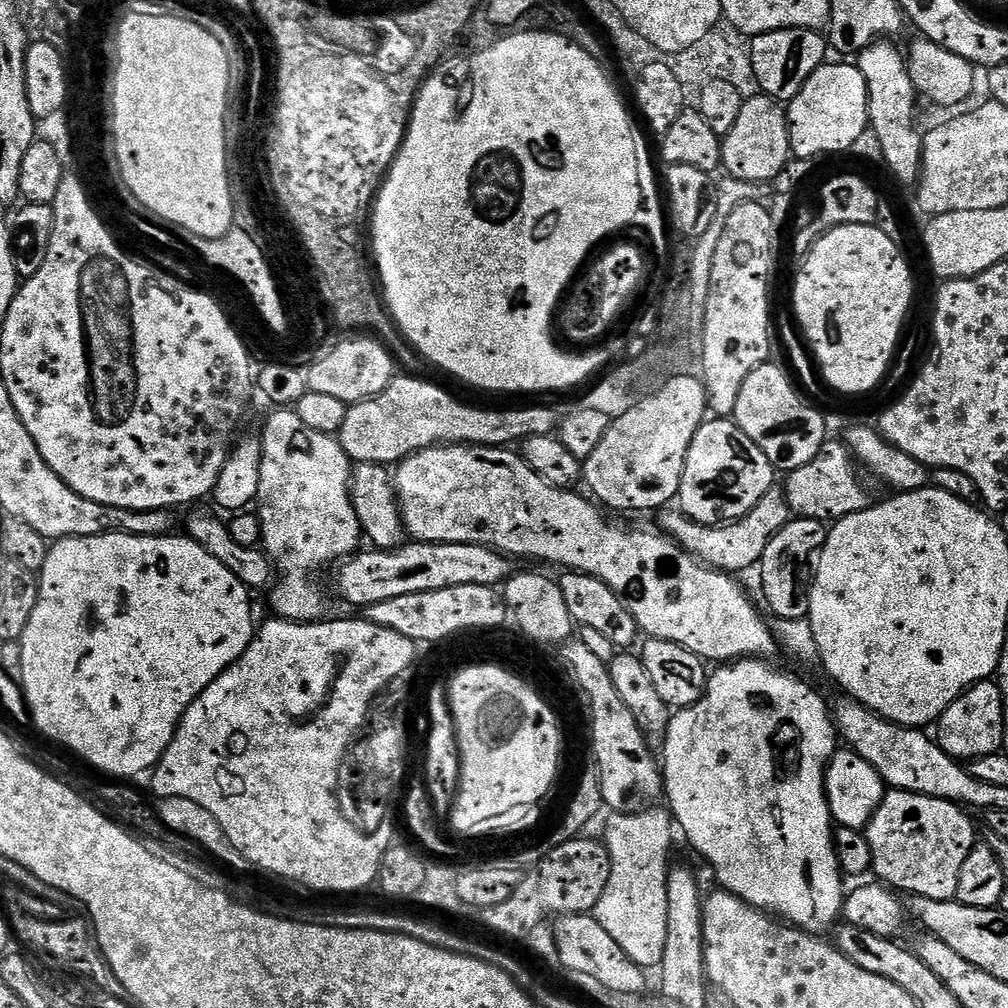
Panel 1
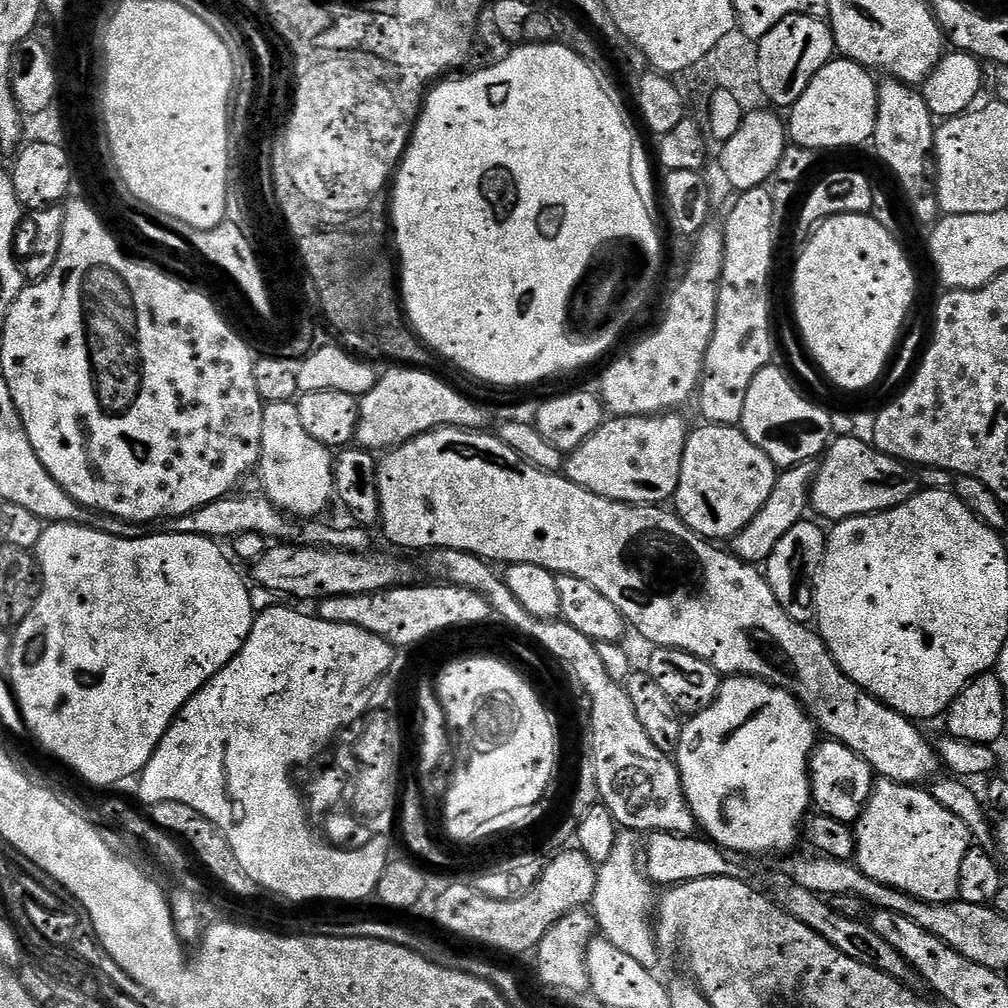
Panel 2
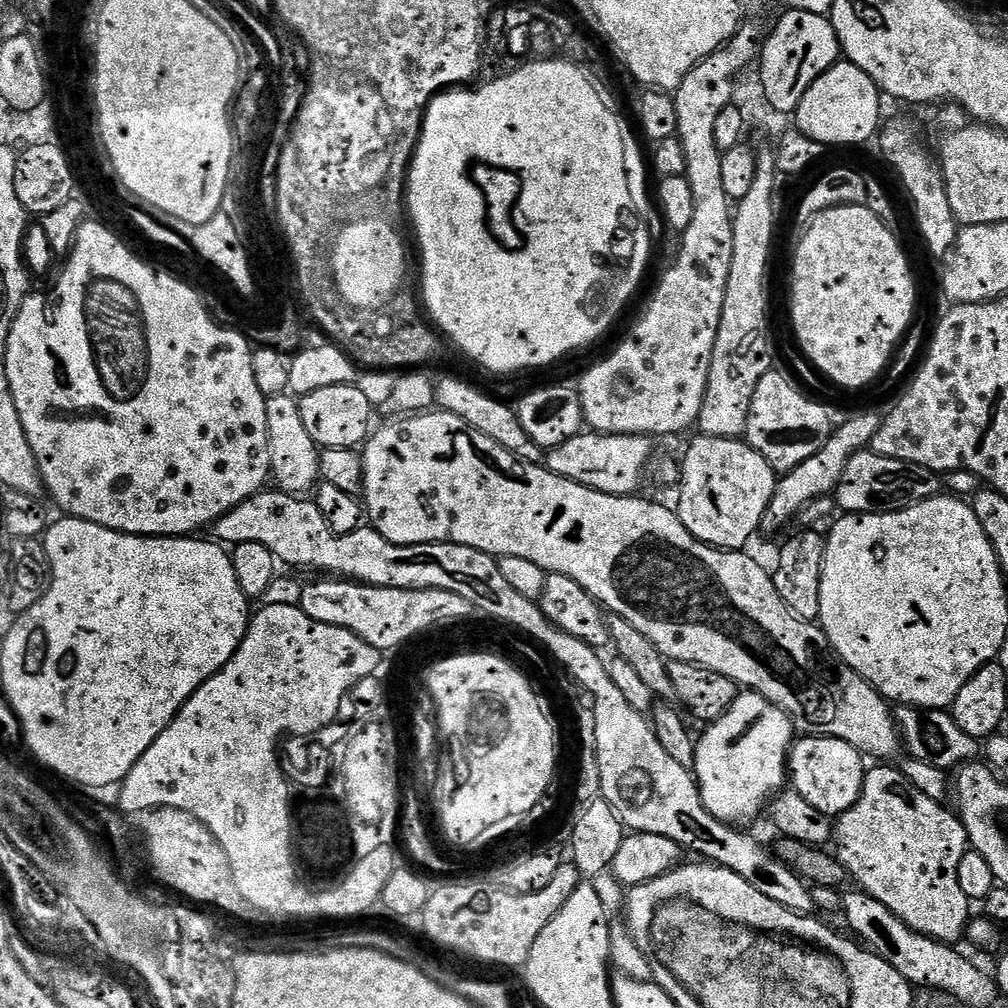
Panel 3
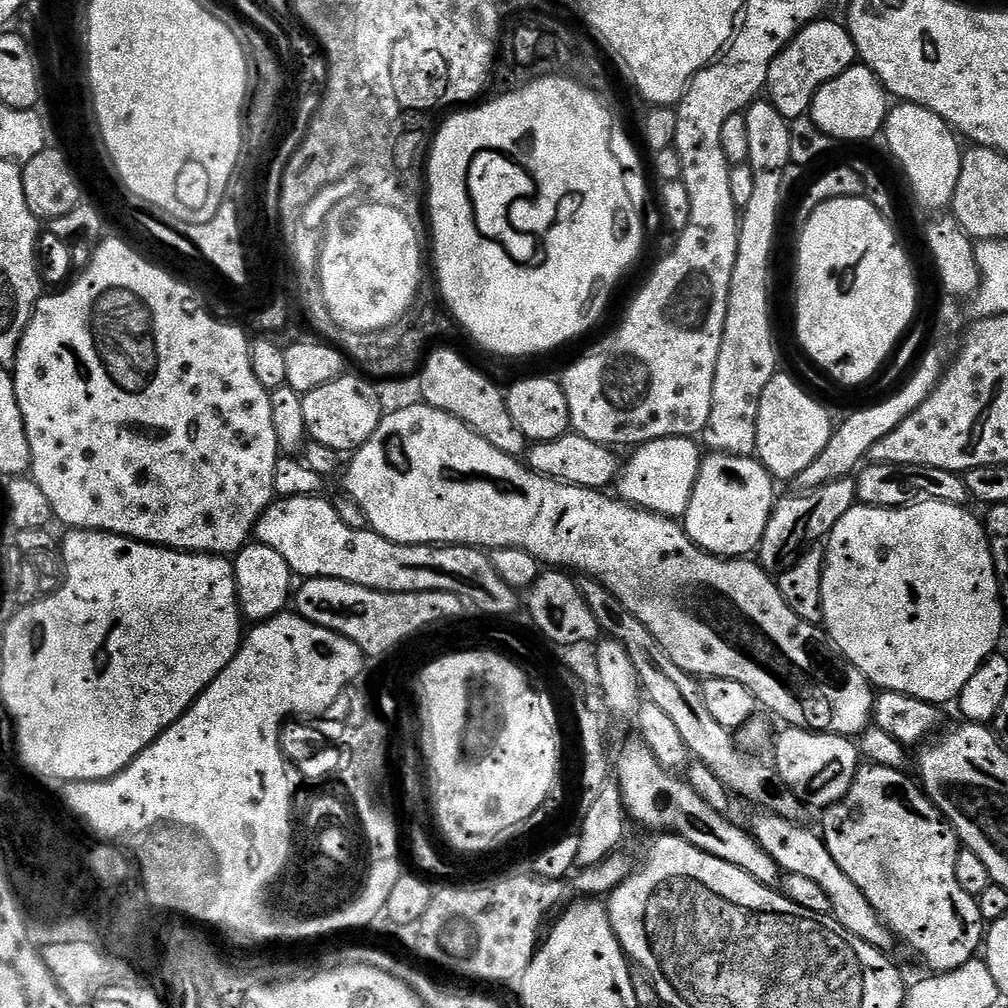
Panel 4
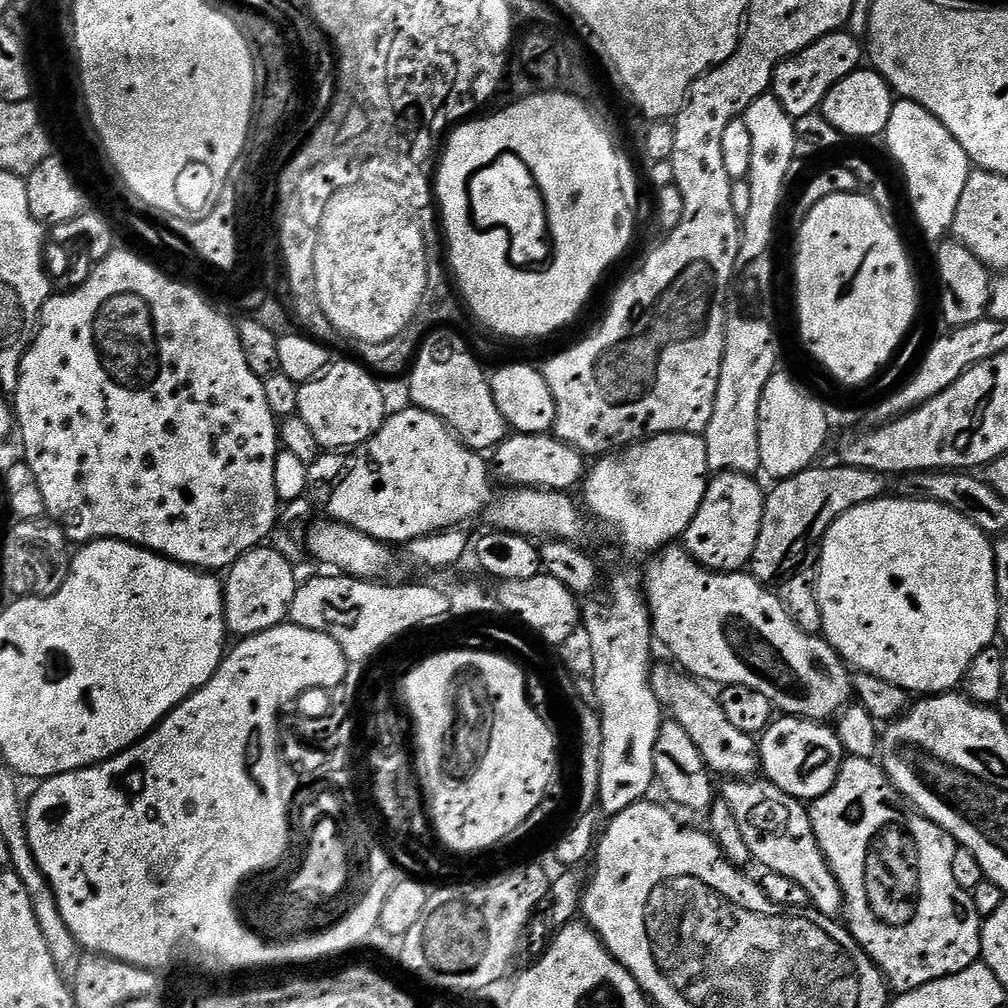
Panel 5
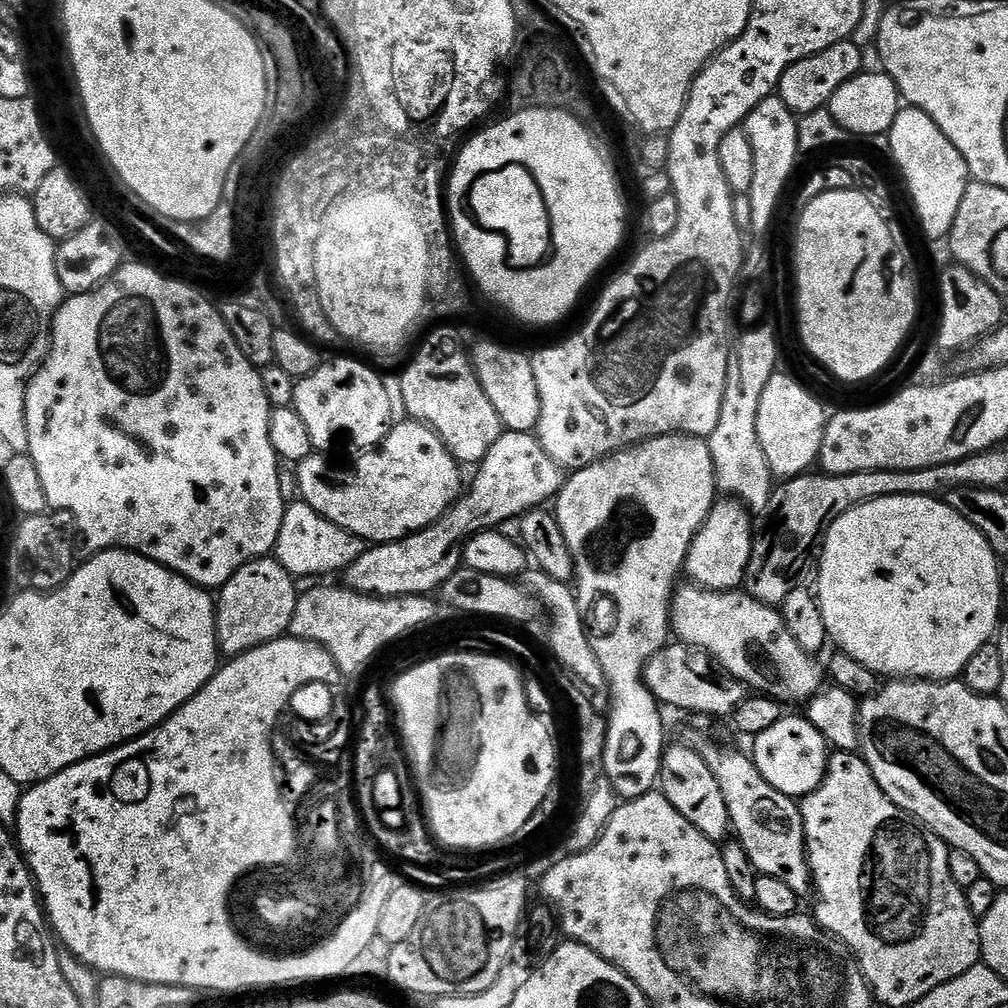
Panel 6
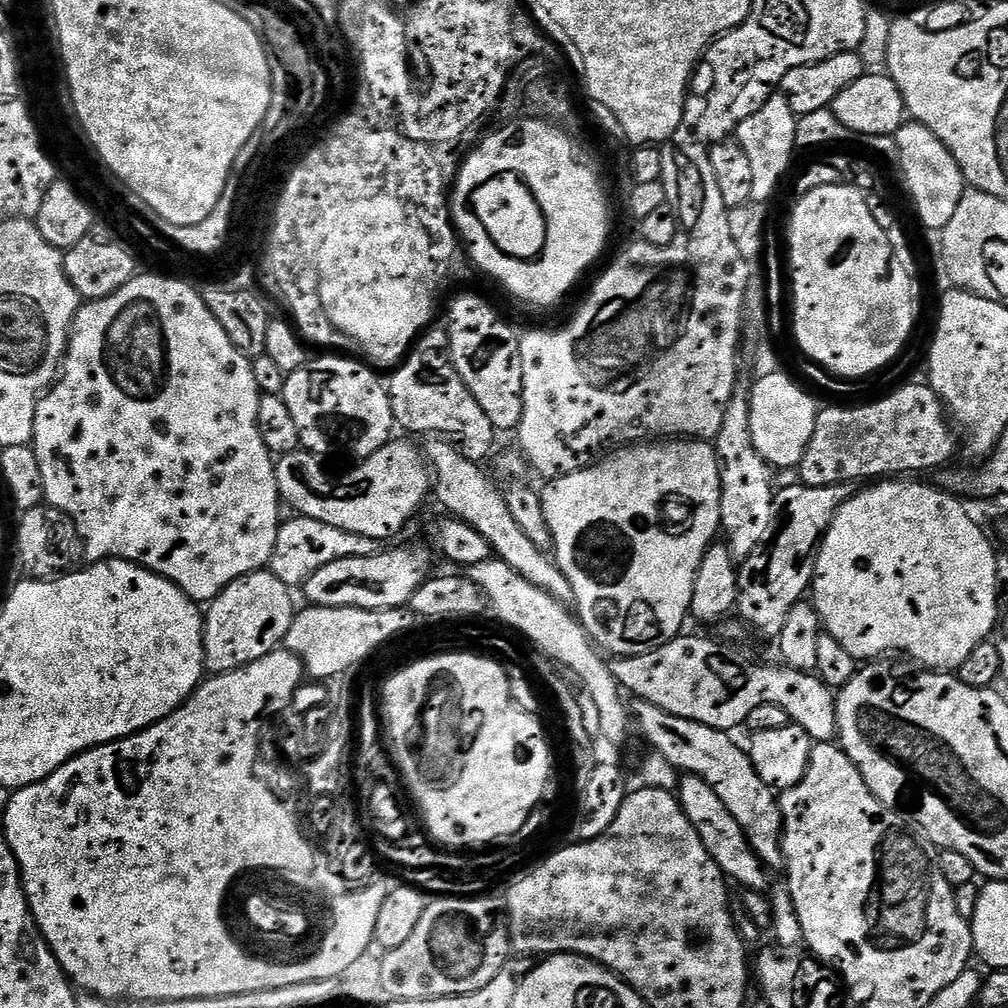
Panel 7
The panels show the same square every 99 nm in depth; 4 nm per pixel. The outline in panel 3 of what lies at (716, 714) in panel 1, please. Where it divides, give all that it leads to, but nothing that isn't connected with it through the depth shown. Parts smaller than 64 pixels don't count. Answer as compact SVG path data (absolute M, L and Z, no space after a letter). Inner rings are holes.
M744 690L736 697L736 701L732 703L726 710L726 714L722 714L717 720L711 721L707 725L708 728L696 740L696 767L694 775L696 777L696 785L700 788L700 801L706 806L706 810L710 810L710 814L714 814L714 818L718 818L723 824L730 824L733 826L739 825L739 820L756 820L760 816L760 811L769 807L770 801L777 791L785 787L786 781L789 779L788 774L788 754L792 751L794 743L794 725L792 720L782 709L774 706L774 702L770 702L762 694L753 692L751 690Z

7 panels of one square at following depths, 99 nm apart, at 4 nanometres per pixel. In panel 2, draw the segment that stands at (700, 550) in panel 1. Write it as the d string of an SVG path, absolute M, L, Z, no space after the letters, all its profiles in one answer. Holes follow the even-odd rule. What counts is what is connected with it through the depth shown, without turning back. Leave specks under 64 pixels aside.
M809 462L785 468L776 477L776 485L762 510L731 541L730 548L739 560L753 566L763 565L770 558L774 546L778 544L796 524L800 523L810 508L812 499L812 479L816 476L817 465Z

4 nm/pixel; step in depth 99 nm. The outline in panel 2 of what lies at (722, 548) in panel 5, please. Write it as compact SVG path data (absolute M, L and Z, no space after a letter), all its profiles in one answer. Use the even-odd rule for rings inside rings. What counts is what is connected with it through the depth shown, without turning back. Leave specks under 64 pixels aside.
M705 423L703 427L693 427L688 433L682 454L680 481L674 497L674 511L691 532L698 533L709 542L728 542L760 513L774 490L778 469L765 452L758 450L758 446L754 446L754 442L746 438L739 427L710 423Z

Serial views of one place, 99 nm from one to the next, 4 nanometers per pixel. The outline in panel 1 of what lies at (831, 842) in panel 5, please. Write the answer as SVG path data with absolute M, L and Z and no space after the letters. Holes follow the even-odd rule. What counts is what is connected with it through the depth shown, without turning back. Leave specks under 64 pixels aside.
M888 790L868 823L872 872L877 881L900 894L956 900L958 874L966 854L978 842L976 828L961 805L913 792Z

